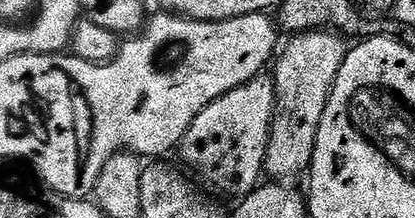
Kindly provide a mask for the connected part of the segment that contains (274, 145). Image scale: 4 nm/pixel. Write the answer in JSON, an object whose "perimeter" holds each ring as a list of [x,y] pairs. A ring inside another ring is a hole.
{"perimeter":[[[328,29],[310,30],[293,35],[273,63],[274,114],[271,116],[265,173],[274,180],[294,180],[309,171],[318,135],[318,125],[330,99],[334,81],[346,59],[348,42]]]}

